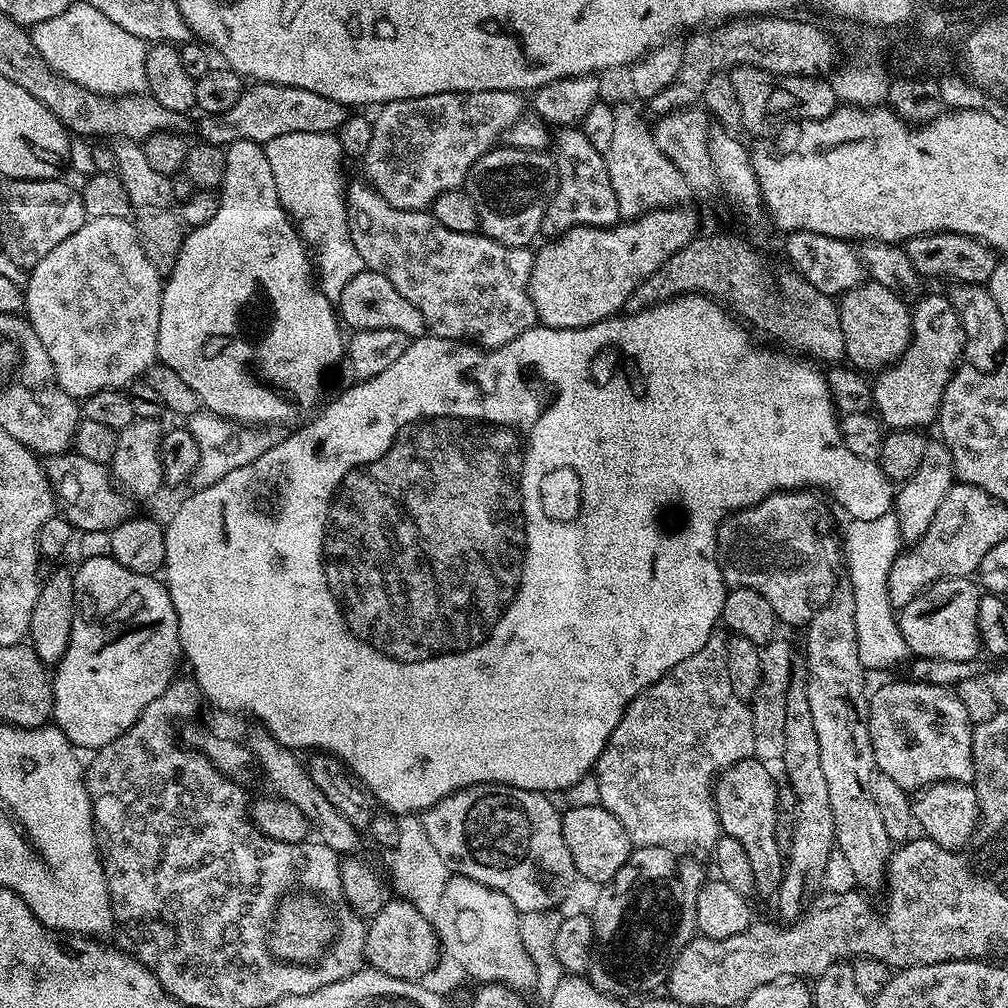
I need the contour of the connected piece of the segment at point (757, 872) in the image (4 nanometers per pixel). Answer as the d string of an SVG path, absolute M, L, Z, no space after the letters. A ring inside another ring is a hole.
M755 758L730 766L716 777L712 801L716 804L721 833L730 838L738 838L738 842L742 842L742 850L746 850L746 858L750 858L755 891L772 898L784 881L786 864L778 850L778 842L774 842L778 784L772 781L772 772L768 768L771 767L765 761Z

